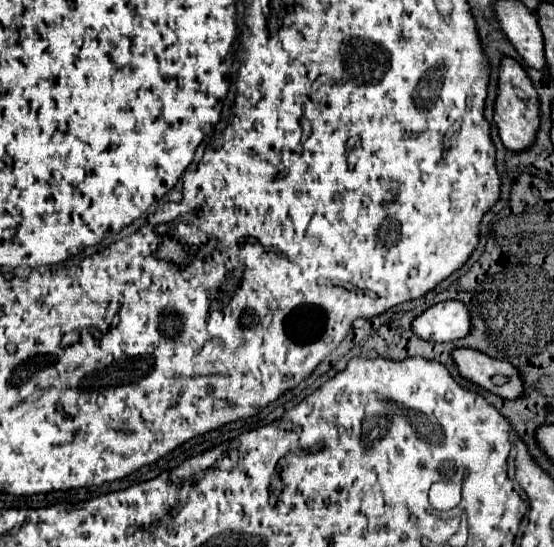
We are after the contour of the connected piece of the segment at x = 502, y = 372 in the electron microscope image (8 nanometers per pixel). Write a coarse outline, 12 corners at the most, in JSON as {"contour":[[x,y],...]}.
{"contour":[[454,349],[466,381],[506,399],[522,395],[510,361]]}

